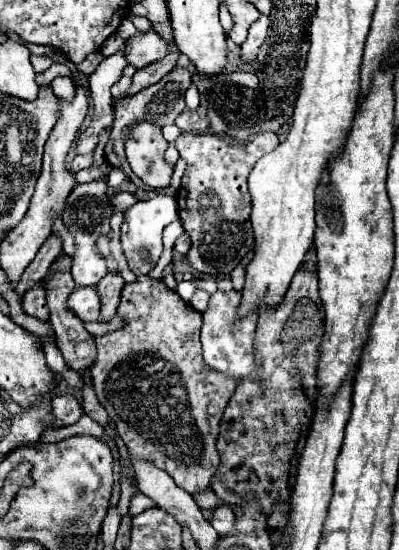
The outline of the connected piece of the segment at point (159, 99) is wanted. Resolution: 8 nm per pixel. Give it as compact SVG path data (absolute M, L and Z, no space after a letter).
M175 67L171 73L167 73L159 83L139 91L137 95L133 97L127 97L117 102L117 107L114 108L114 121L113 129L111 129L111 139L105 147L105 157L107 161L113 165L113 167L121 167L125 171L125 175L139 187L139 189L145 189L145 191L153 191L153 193L167 193L167 195L175 196L177 190L181 186L181 179L186 169L186 163L183 159L177 162L173 171L173 179L171 179L171 185L167 189L149 189L145 183L137 177L131 170L125 154L125 133L133 125L133 121L139 121L139 119L149 119L151 123L155 125L171 125L175 123L177 115L183 111L185 107L185 101L183 101L183 95L187 91L187 87L191 85L191 73L183 67Z

